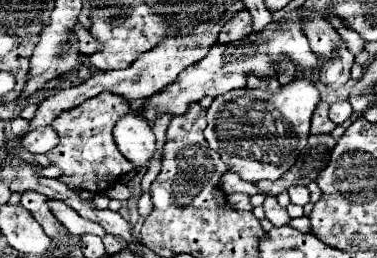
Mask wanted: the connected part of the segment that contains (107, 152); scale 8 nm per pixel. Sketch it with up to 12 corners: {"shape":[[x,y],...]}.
{"shape":[[100,93],[54,121],[46,155],[70,189],[102,193],[134,169],[112,129],[130,105]]}

